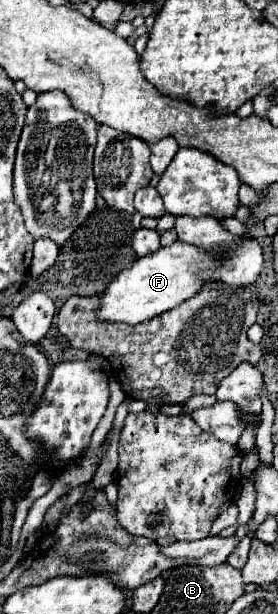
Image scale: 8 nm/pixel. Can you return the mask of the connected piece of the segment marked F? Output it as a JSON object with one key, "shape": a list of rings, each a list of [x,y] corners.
{"shape":[[[174,242],[170,246],[160,248],[154,256],[138,258],[128,268],[118,272],[118,276],[104,288],[100,308],[96,310],[96,318],[102,322],[124,322],[124,324],[140,324],[146,322],[166,310],[172,310],[176,304],[192,298],[206,282],[204,278],[220,264],[216,256],[210,256],[190,244]]]}

